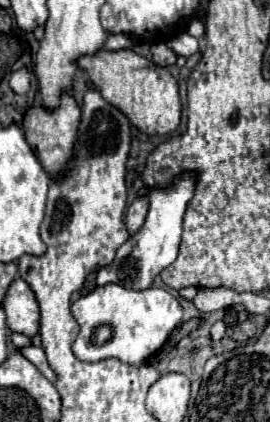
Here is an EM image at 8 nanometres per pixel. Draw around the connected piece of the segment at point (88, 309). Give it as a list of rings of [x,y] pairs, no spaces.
[[[105,284],[73,302],[71,314],[81,328],[75,342],[75,356],[79,360],[97,362],[103,358],[117,358],[125,364],[141,366],[165,344],[175,326],[181,324],[183,308],[165,288],[151,286],[147,290],[131,290],[117,284]]]

